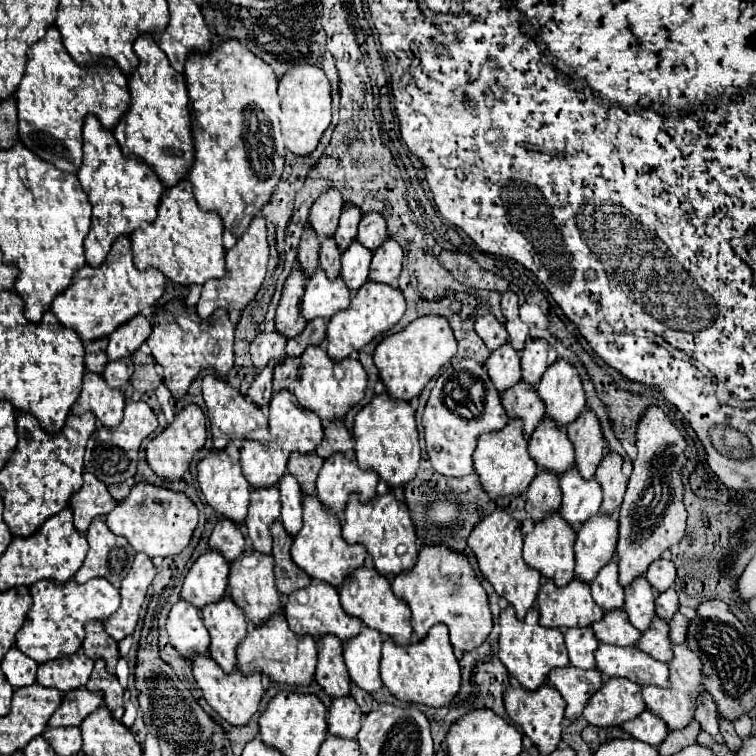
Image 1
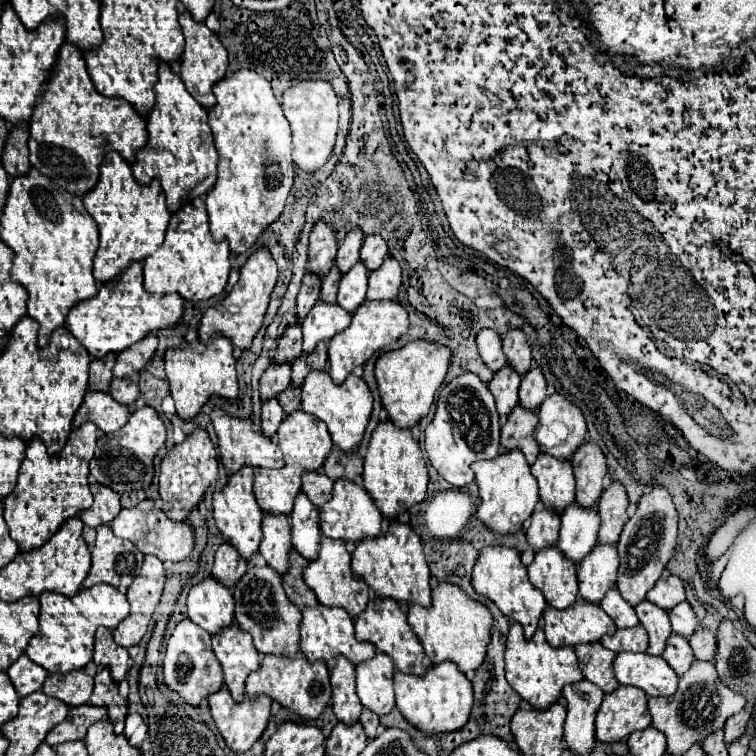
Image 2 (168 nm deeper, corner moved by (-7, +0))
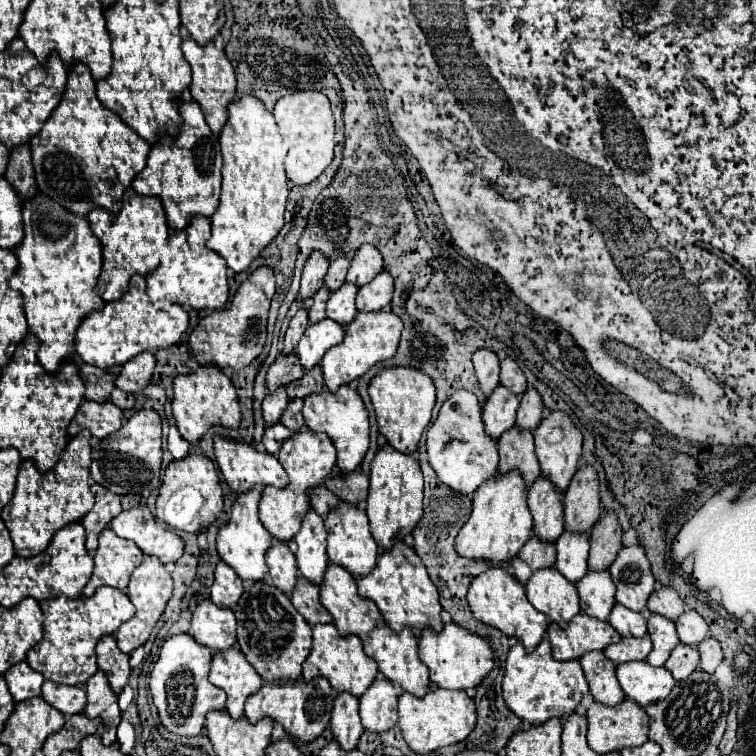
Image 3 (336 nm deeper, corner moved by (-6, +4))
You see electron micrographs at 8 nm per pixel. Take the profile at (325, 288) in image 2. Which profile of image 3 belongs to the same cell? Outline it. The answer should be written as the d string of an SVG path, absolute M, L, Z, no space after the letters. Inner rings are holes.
M322 286L314 298L312 298L312 304L310 304L310 310L308 310L308 318L310 322L318 322L322 318L326 318L326 300L330 296L330 288L328 286Z

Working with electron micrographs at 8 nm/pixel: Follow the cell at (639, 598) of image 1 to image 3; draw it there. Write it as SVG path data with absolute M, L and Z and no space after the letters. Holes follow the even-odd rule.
M648 612L646 620L648 620L648 634L654 642L654 648L648 654L646 662L652 664L652 666L662 666L668 660L670 650L676 644L680 644L674 622L670 622L668 618L664 618L660 614L654 614L654 612Z

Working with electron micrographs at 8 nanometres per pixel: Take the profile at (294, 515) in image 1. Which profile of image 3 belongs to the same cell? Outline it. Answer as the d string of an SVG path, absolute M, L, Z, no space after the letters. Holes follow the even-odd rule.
M308 510L298 534L294 536L294 556L298 570L312 584L320 584L328 566L326 556L326 530L322 516L316 510Z

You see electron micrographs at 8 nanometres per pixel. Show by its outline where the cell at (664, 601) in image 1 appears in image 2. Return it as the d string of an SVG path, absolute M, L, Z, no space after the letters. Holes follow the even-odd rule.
M681 602L677 604L671 612L669 612L669 618L671 618L671 626L673 626L673 632L683 636L683 638L691 638L693 636L693 630L697 630L699 622L695 618L695 612L693 608L689 606L689 602Z

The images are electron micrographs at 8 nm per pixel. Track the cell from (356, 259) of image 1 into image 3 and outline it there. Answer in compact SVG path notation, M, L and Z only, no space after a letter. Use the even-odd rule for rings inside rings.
M344 282L336 292L330 294L330 300L326 304L326 316L340 322L350 324L356 316L356 292L358 286L352 282Z

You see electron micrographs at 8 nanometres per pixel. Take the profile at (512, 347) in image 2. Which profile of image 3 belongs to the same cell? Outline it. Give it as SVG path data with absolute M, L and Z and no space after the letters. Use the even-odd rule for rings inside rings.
M506 356L502 360L502 372L500 372L500 382L504 386L508 386L514 394L522 394L526 390L526 376L522 372L522 368L516 364L514 358Z

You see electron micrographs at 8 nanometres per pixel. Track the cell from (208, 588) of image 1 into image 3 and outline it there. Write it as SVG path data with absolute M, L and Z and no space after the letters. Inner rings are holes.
M210 598L198 602L192 612L190 634L212 652L230 648L236 642L234 610L216 606Z

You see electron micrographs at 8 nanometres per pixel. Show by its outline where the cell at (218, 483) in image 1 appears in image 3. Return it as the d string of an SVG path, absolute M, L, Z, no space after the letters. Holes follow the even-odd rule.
M256 488L248 490L244 494L238 494L236 502L232 504L228 522L224 526L220 526L218 536L216 536L220 558L228 566L232 566L242 580L262 580L268 574L268 566L264 562L264 552L270 548L272 536L268 534L264 524L258 520L258 500L260 500L260 492Z

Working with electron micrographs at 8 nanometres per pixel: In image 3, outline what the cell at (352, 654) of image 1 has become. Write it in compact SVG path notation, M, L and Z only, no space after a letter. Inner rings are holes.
M378 674L368 690L360 696L360 718L364 728L378 734L392 728L398 720L396 700L398 692L394 684Z

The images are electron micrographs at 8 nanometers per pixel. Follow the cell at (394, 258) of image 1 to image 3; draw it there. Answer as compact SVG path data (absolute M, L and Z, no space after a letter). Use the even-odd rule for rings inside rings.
M384 270L372 282L360 286L358 296L356 296L356 308L360 312L372 312L372 310L388 308L388 304L392 300L392 292L394 292L394 280Z

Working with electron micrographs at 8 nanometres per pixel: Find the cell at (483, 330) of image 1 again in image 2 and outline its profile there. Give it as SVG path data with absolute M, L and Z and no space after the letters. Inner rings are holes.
M483 328L477 336L477 348L479 348L479 354L481 354L481 360L487 364L487 368L495 374L499 372L507 360L505 360L505 354L501 350L501 336L495 332L495 330L489 330L489 328Z

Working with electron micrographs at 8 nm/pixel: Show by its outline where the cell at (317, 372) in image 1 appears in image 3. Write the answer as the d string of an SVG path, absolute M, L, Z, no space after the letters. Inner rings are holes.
M344 384L338 388L338 392L322 390L320 394L310 394L304 398L304 408L302 408L304 420L312 430L326 432L338 450L338 468L342 472L356 470L356 466L362 462L366 450L368 450L368 438L370 438L370 418L368 410L358 394L358 390L350 384Z

